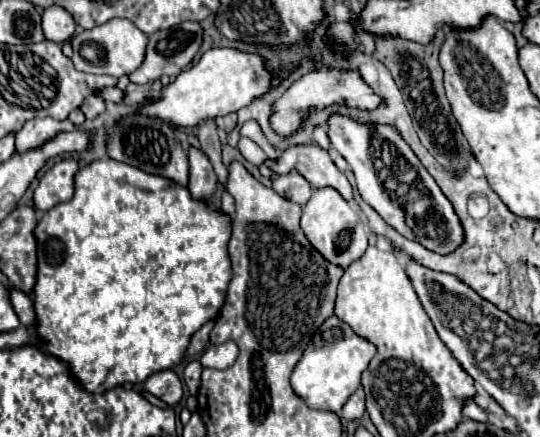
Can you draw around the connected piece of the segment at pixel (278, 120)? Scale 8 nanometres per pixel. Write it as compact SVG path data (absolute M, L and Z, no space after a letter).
M312 71L306 77L302 77L300 81L296 81L276 103L274 103L274 113L270 117L272 121L272 129L280 135L290 135L298 129L304 111L310 111L314 107L326 107L326 105L334 105L334 103L346 103L352 107L360 107L360 109L374 109L382 103L382 97L364 83L364 79L356 73L356 71L348 71L348 73L340 73L340 71Z

